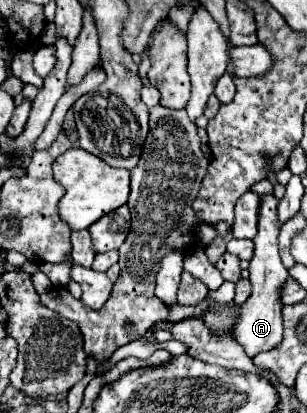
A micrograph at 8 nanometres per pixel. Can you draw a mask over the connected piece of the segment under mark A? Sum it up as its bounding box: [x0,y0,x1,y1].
[234,194,288,358]

